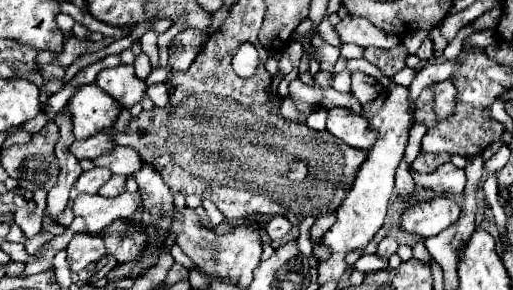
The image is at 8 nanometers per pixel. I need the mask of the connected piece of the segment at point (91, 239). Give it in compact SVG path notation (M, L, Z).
M75 233L71 243L67 245L67 261L71 265L71 271L81 271L89 263L99 261L105 253L105 243L101 237L91 233Z

